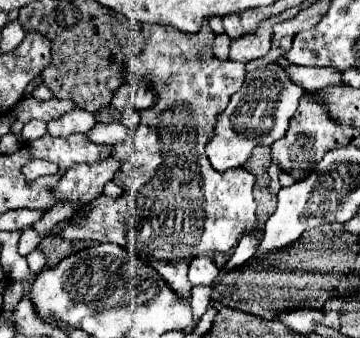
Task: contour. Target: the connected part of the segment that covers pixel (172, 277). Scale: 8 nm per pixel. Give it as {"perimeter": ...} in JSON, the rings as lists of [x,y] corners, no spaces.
{"perimeter":[[[204,22],[198,34],[184,34],[174,26],[144,24],[144,36],[148,38],[140,56],[128,58],[128,72],[138,80],[148,80],[156,92],[158,102],[140,112],[140,126],[128,136],[126,142],[114,146],[116,158],[122,162],[114,176],[114,184],[124,190],[120,198],[96,198],[84,214],[80,226],[68,226],[58,232],[64,240],[96,240],[114,242],[124,246],[132,256],[148,262],[162,278],[176,290],[178,298],[190,298],[192,282],[188,280],[188,270],[178,270],[178,262],[192,260],[198,254],[230,252],[242,234],[250,234],[256,228],[256,200],[252,196],[254,176],[244,168],[232,168],[228,172],[218,172],[210,166],[206,156],[206,144],[214,134],[216,116],[222,114],[242,84],[246,76],[246,66],[240,62],[218,60],[212,52],[214,34],[210,24]]]}

